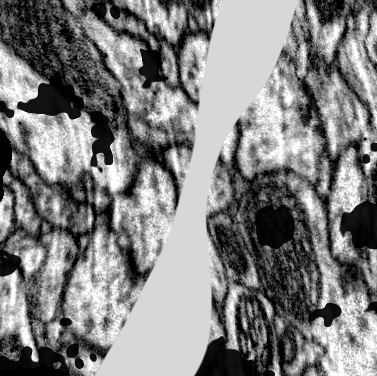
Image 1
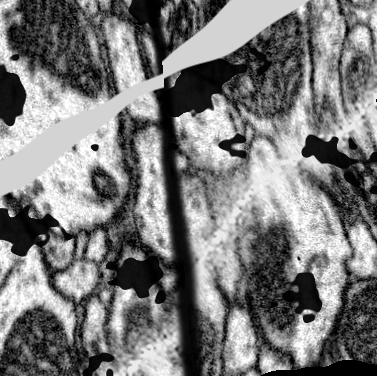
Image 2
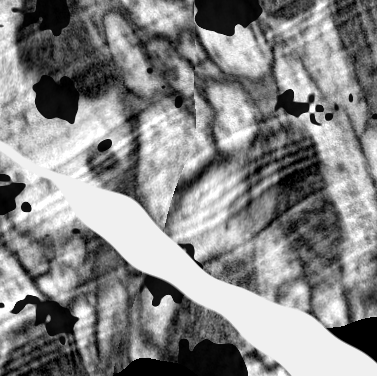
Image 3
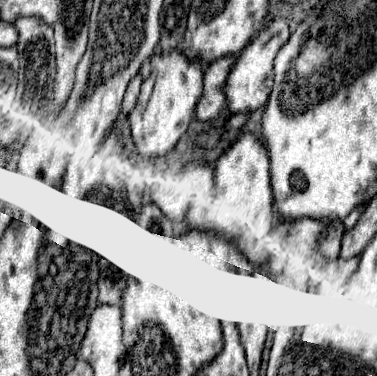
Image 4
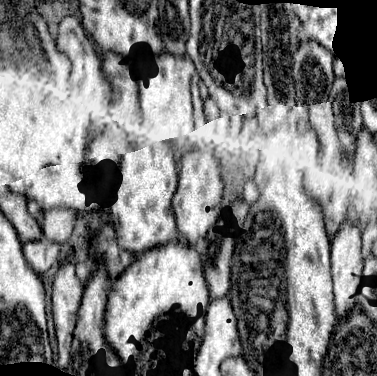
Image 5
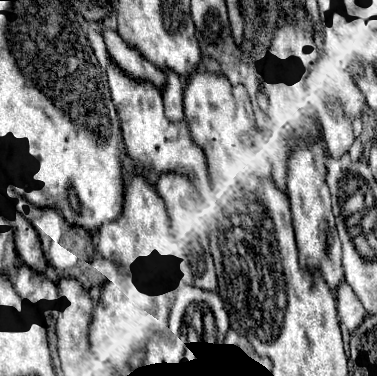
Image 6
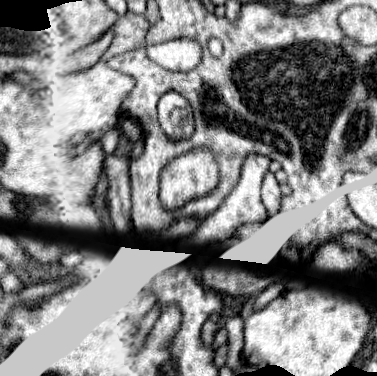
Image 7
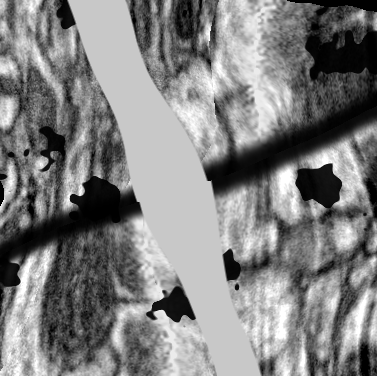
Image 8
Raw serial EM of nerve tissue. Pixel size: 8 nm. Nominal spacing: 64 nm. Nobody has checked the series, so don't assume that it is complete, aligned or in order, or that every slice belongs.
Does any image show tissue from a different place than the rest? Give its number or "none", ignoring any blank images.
7

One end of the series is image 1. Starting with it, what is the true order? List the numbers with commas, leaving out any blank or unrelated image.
1, 6, 8, 4, 5, 3, 2

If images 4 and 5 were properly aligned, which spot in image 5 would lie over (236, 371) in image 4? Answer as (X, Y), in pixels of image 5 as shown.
(77, 349)

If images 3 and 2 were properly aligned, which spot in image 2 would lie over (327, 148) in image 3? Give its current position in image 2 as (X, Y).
(306, 240)

